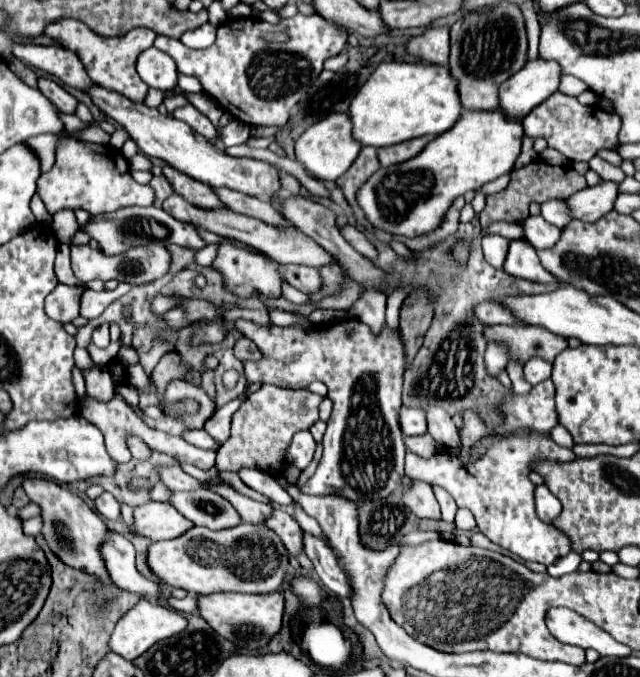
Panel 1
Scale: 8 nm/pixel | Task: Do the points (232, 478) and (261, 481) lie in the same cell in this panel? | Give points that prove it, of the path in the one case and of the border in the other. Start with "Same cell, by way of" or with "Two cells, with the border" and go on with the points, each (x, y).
Two cells, with the border (238, 473), (240, 478), (250, 488), (267, 496), (272, 504)

